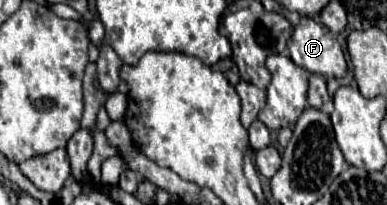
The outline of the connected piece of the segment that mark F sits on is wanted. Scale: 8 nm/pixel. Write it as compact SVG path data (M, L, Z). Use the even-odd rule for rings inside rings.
M302 17L294 27L290 57L298 67L324 77L344 77L348 71L336 35L310 17Z

